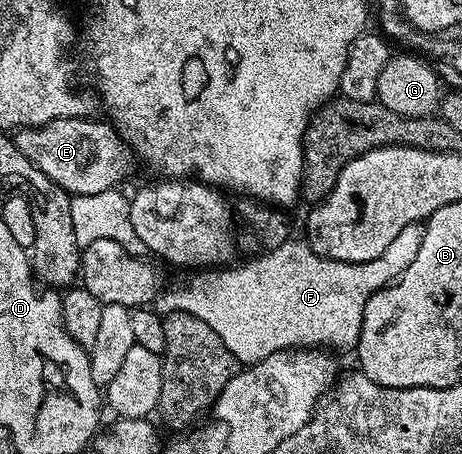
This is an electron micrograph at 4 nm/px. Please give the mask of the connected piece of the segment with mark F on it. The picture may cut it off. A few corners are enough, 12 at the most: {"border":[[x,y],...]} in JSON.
{"border":[[289,240],[165,293],[241,364],[355,351],[362,312],[422,248],[380,258]]}

